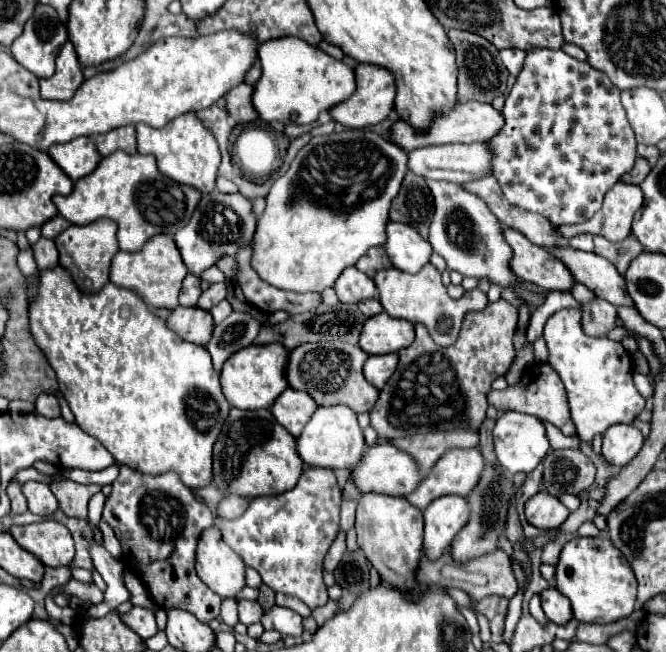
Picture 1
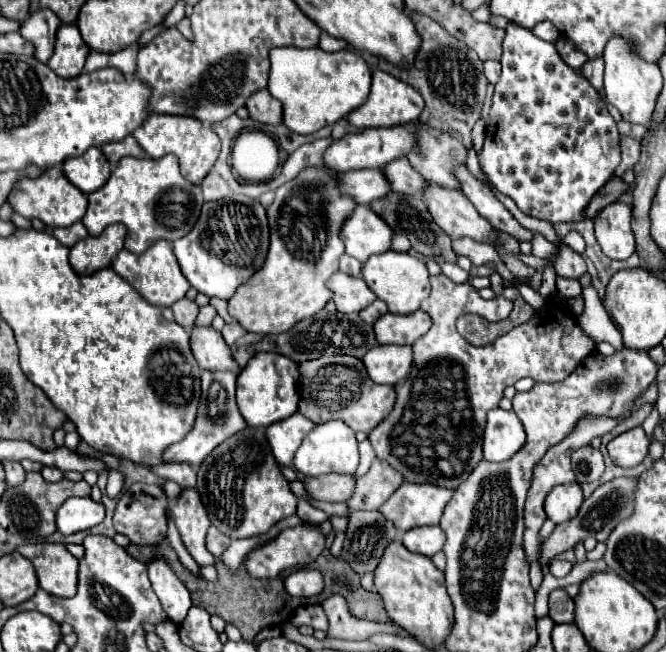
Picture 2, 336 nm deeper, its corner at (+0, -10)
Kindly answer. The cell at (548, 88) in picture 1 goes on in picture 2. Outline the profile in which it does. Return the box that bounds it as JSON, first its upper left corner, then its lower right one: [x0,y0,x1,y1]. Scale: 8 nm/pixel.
[479,22,621,222]

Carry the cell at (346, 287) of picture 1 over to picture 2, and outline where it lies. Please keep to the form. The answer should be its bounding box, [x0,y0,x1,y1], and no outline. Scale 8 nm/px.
[329,272,377,312]

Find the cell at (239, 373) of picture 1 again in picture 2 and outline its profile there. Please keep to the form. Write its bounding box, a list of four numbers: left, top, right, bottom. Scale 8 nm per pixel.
[237,352,299,426]

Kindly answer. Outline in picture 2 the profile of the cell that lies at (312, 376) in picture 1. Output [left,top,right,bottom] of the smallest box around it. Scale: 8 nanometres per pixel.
[299,356,395,434]

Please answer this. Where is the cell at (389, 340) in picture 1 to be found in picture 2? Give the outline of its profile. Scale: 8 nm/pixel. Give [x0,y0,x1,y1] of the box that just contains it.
[373,310,431,344]

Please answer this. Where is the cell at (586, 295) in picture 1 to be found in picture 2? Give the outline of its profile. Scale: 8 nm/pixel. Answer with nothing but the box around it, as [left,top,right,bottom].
[531,232,557,258]

